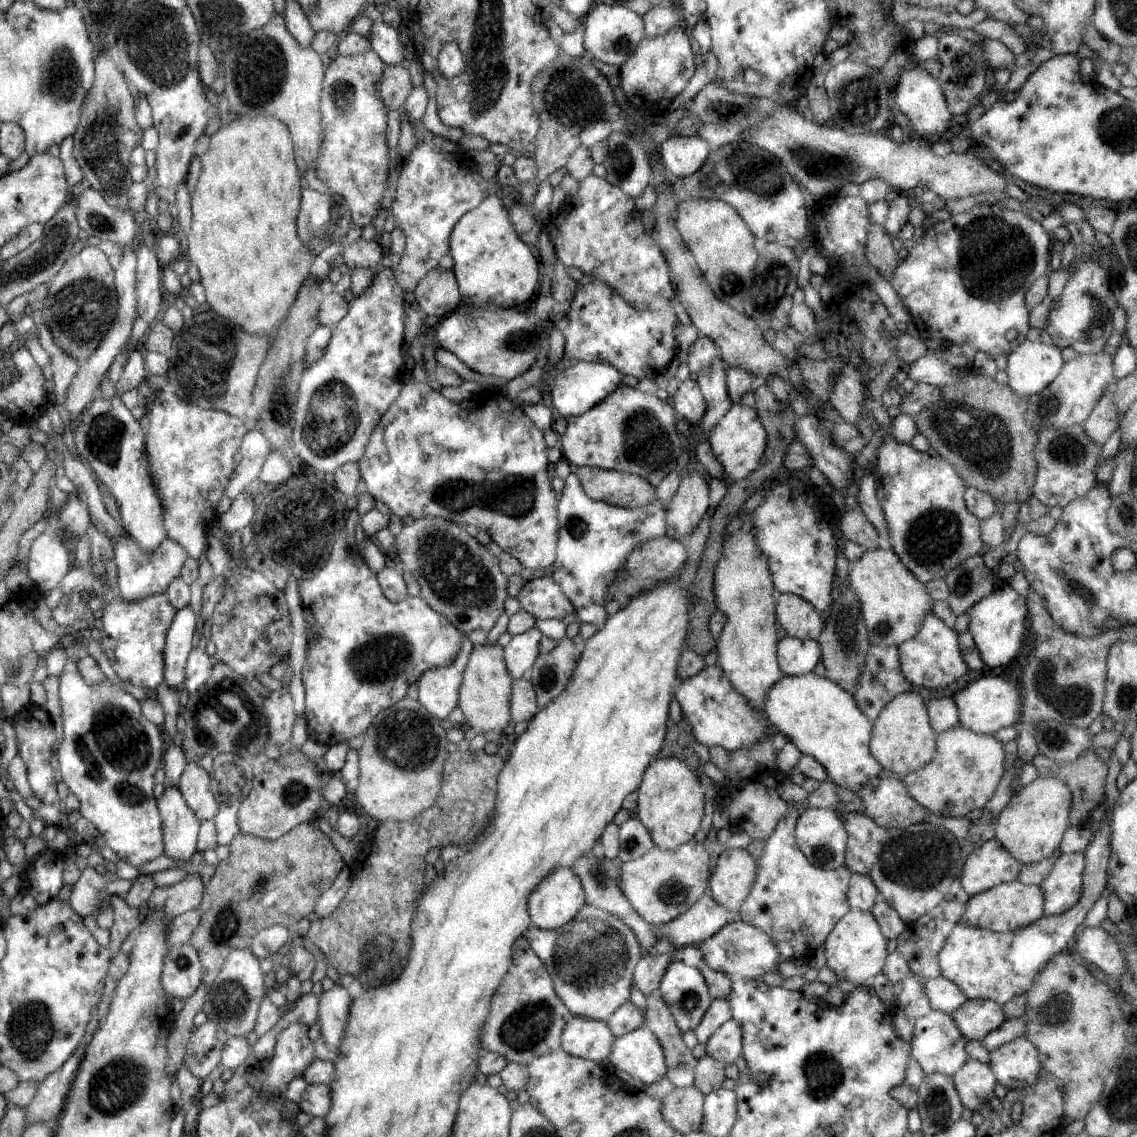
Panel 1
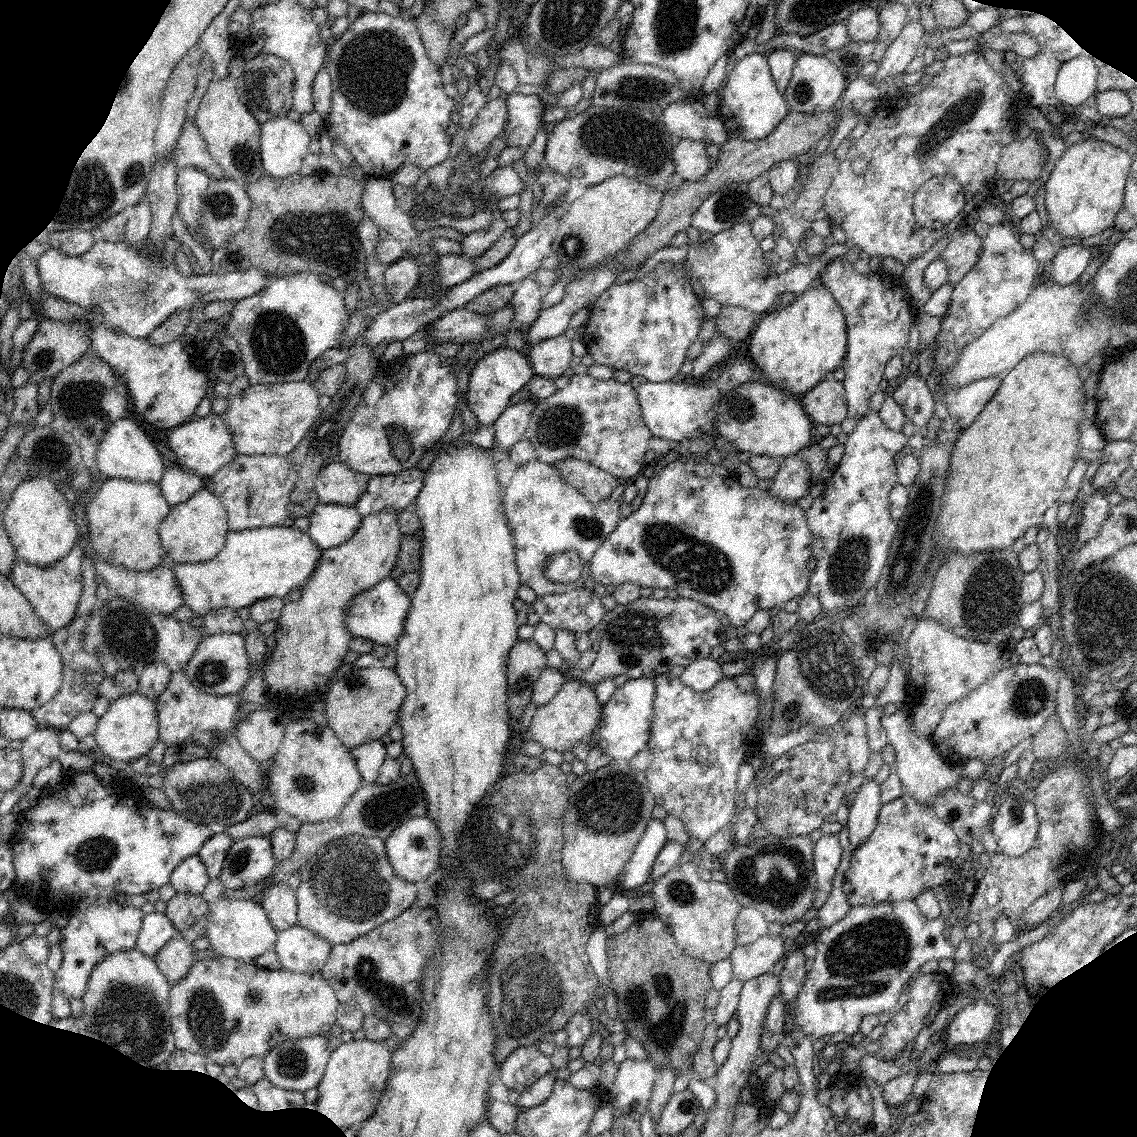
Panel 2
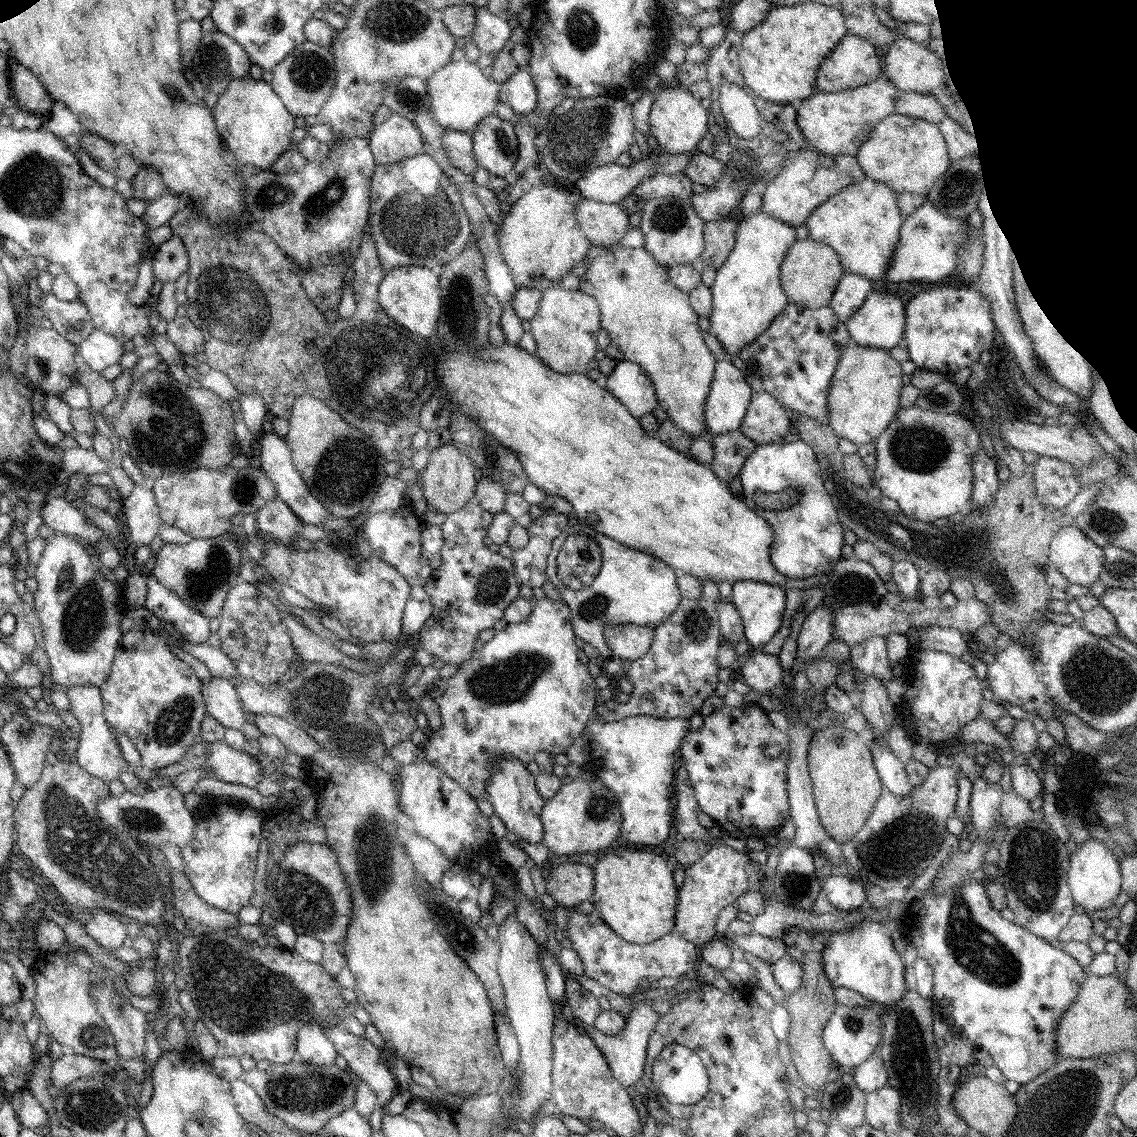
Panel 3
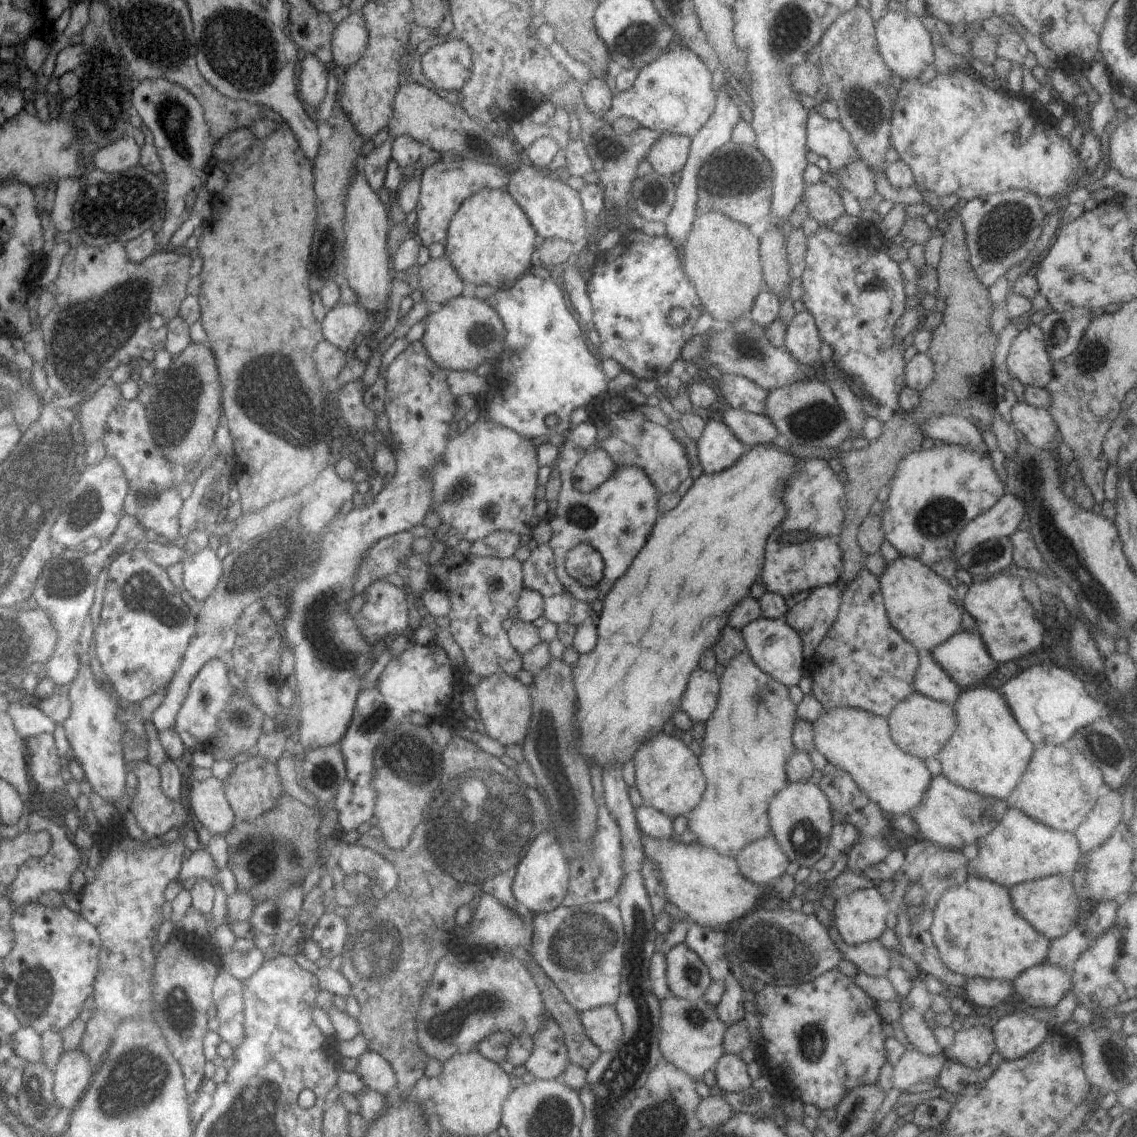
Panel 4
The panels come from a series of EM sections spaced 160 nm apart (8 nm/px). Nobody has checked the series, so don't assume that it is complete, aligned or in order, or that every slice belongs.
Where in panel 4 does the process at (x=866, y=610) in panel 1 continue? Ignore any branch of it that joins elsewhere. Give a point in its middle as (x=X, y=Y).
(x=924, y=608)

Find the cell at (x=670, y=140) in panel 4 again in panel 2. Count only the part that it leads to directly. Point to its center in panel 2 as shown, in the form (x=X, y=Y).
(x=692, y=163)

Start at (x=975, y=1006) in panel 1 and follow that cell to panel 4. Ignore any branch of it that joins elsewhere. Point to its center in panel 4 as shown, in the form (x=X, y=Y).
(x=1043, y=986)

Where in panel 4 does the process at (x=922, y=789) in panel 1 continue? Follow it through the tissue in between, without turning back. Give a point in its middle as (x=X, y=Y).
(x=985, y=752)

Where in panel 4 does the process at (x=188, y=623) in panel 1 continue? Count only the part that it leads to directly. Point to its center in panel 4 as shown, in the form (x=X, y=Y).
(x=201, y=571)

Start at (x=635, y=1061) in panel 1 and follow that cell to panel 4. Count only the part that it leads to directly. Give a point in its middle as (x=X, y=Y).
(x=689, y=1035)

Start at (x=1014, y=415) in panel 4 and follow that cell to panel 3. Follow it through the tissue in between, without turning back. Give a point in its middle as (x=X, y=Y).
(x=1055, y=484)

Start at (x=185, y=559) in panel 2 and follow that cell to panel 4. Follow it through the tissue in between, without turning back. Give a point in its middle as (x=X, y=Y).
(x=918, y=726)

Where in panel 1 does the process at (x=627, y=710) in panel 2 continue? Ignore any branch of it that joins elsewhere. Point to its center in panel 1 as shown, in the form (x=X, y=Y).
(x=438, y=689)

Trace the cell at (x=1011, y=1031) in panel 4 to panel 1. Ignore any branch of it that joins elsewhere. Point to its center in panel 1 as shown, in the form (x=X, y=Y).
(x=1015, y=1064)

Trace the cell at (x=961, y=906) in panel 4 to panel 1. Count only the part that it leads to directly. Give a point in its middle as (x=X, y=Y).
(x=982, y=964)

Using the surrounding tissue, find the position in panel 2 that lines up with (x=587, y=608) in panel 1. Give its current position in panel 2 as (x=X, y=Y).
(x=531, y=592)

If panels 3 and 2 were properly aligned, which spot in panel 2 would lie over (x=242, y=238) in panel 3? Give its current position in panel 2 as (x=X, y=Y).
(x=465, y=1021)

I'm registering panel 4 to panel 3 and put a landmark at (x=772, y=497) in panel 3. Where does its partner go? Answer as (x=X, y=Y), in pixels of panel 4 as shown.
(x=782, y=546)

